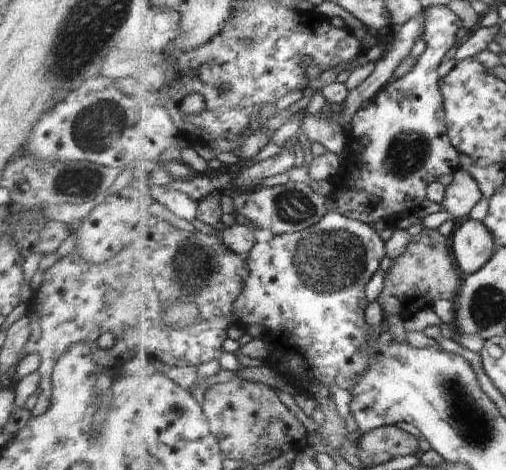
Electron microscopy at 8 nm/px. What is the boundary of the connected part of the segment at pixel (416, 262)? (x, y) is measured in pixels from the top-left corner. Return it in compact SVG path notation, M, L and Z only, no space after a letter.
M425 228L416 236L412 236L411 245L407 251L393 260L393 266L386 275L385 288L377 298L385 311L389 315L399 315L404 319L413 317L419 310L434 307L439 300L457 301L464 279L457 267L455 267L455 259L451 253L452 247L449 247L449 237L441 235L438 230Z

